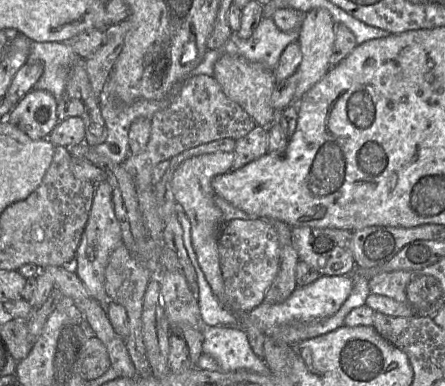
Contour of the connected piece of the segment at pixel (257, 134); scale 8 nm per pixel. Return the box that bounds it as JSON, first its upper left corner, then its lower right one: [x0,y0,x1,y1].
[232,125,268,170]

